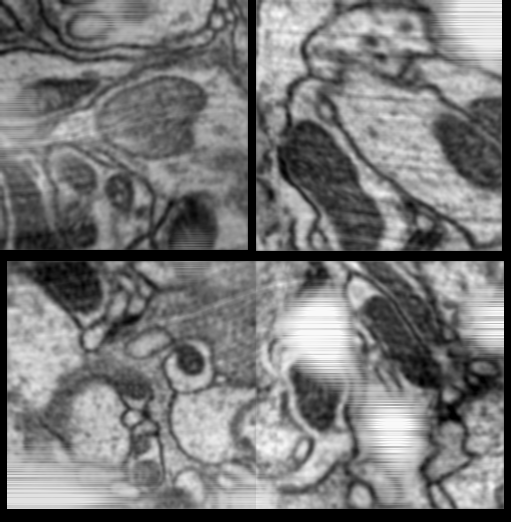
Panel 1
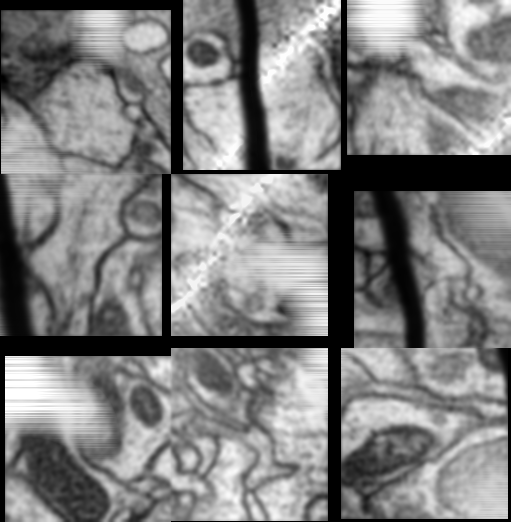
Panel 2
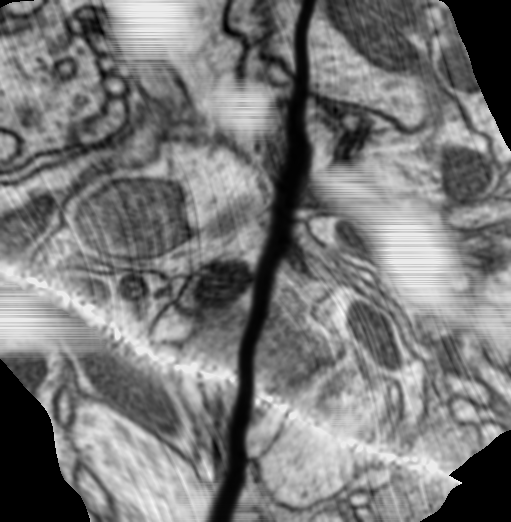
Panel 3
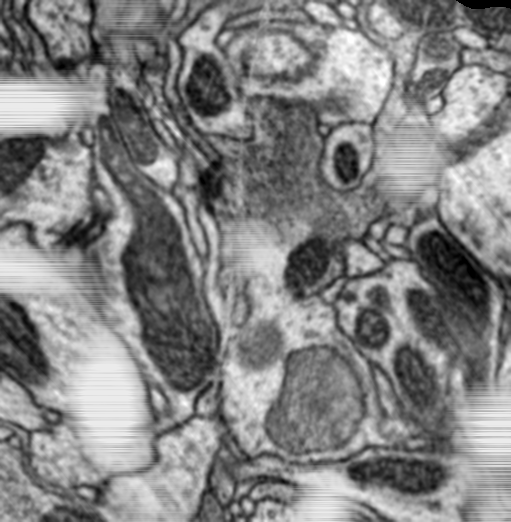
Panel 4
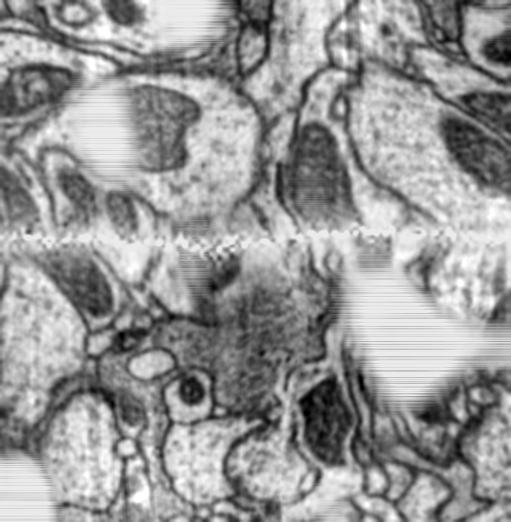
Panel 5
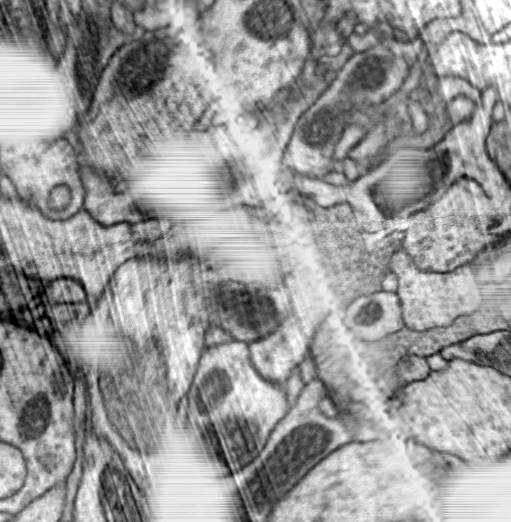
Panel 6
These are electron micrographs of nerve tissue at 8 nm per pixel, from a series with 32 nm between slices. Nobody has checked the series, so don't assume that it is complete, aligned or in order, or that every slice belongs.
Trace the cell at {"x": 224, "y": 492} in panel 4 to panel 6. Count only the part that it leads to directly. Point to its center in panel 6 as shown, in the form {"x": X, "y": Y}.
{"x": 62, "y": 289}

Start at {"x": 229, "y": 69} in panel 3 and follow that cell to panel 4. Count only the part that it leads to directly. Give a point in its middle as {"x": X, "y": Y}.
{"x": 166, "y": 495}

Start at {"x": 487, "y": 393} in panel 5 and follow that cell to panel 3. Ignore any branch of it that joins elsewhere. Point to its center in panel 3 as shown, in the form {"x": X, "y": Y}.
{"x": 479, "y": 243}

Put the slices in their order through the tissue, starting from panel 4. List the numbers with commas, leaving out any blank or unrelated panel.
4, 3, 1, 5, 2, 6

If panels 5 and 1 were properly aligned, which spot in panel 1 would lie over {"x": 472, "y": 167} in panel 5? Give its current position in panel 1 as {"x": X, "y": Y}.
{"x": 467, "y": 171}

